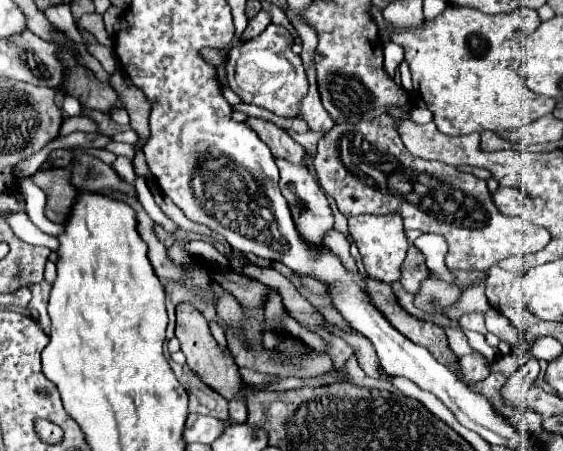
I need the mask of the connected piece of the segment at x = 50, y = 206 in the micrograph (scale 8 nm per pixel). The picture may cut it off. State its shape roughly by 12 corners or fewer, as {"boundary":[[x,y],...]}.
{"boundary":[[68,169],[36,171],[46,193],[44,215],[64,223],[76,187]]}

